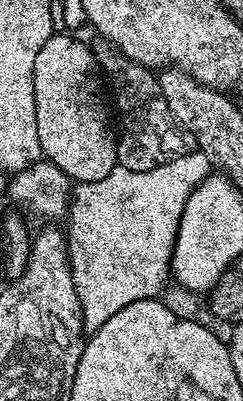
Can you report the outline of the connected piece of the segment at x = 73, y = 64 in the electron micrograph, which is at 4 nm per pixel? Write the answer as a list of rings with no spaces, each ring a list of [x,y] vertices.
[[[55,31],[49,36],[47,43],[43,43],[39,55],[35,57],[35,127],[39,127],[39,147],[41,148],[42,158],[46,161],[50,161],[55,167],[59,167],[59,171],[66,173],[66,175],[68,175],[74,182],[107,179],[107,175],[111,175],[111,171],[118,168],[117,138],[115,136],[114,126],[113,129],[109,126],[109,113],[111,117],[111,109],[107,104],[106,94],[105,97],[101,94],[101,85],[103,89],[103,81],[99,76],[97,58],[93,56],[92,48],[90,48],[88,44],[85,46],[77,37],[80,36],[74,35],[69,31]]]

